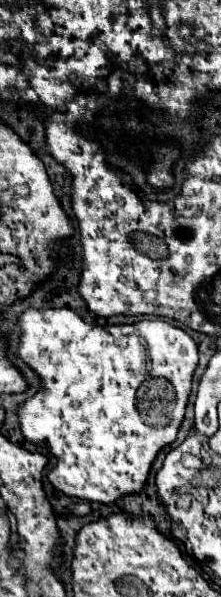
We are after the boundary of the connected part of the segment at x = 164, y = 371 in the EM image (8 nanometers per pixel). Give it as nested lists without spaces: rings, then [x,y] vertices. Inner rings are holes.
[[[27,308],[19,320],[19,358],[41,378],[41,390],[17,406],[23,436],[43,444],[57,460],[47,474],[63,494],[111,504],[123,494],[143,488],[157,452],[177,436],[197,368],[197,344],[193,338],[163,320],[139,320],[133,324],[91,326],[71,308]]]

